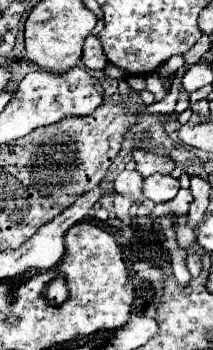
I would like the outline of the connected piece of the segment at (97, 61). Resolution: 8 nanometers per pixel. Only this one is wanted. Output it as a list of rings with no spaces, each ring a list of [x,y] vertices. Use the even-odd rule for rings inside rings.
[[[89,35],[85,39],[85,47],[83,47],[83,65],[89,69],[105,69],[107,65],[107,57],[105,51],[101,47],[101,41],[97,35]]]

